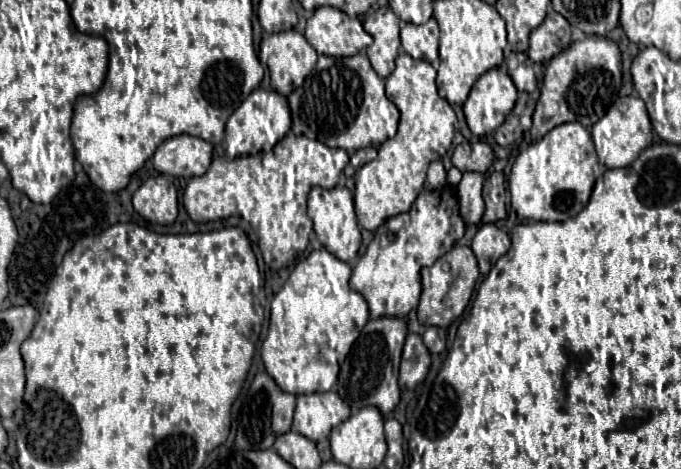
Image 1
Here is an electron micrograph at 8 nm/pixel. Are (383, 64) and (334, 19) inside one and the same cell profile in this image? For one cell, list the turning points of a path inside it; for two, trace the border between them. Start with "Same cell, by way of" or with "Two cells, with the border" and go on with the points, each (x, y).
Two cells, with the border (363, 18), (362, 23), (365, 32), (367, 32), (367, 34), (370, 34), (373, 37), (373, 43), (366, 49), (365, 52)

